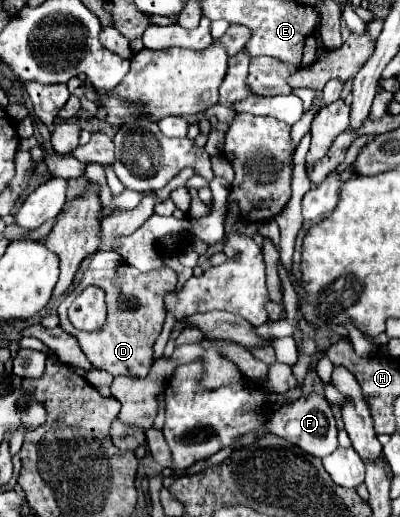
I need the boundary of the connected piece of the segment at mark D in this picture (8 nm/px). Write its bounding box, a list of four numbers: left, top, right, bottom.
[59,266,177,378]

